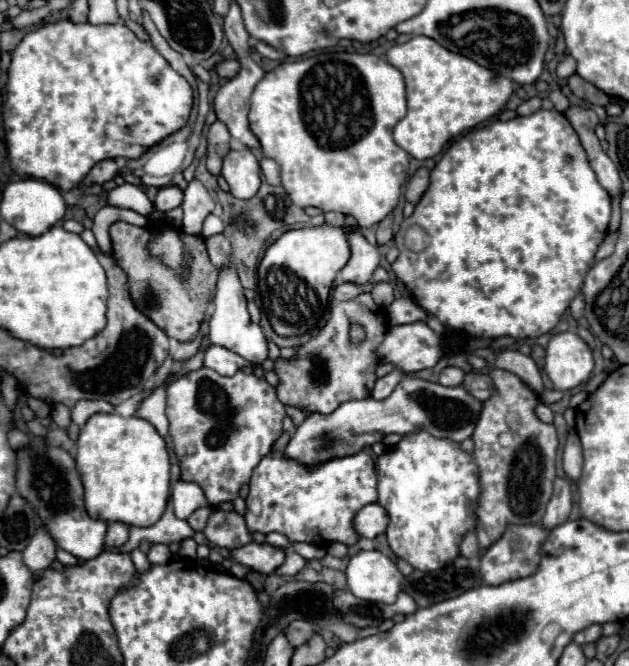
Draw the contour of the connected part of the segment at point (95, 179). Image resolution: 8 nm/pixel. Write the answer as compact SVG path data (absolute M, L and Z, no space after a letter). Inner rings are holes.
M108 159L108 161L100 161L98 165L94 165L82 183L84 185L94 185L94 183L102 185L102 183L110 181L114 175L116 175L116 163L112 159Z

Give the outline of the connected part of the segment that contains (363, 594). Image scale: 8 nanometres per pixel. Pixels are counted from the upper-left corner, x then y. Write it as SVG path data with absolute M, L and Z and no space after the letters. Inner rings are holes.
M380 551L356 553L346 569L348 591L364 601L394 603L402 589L402 573L390 557Z

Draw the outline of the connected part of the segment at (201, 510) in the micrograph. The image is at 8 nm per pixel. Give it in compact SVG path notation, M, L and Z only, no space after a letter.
M204 505L204 507L198 507L186 521L190 523L190 527L194 531L202 531L206 527L206 521L208 521L208 515L212 513L212 507L210 505Z

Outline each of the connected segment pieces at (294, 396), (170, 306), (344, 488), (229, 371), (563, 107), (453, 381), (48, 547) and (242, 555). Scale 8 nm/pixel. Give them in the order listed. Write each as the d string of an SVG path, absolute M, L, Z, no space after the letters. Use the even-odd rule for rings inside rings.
M360 293L356 299L332 307L328 323L308 343L296 347L292 359L280 357L274 361L274 371L280 379L276 387L280 403L308 413L332 413L346 401L370 397L378 365L374 351L382 343L386 329L386 311L374 303L370 293ZM352 319L366 329L366 339L360 345L352 345L348 339Z
M120 221L110 227L110 237L112 255L128 275L130 297L136 307L144 315L148 315L148 319L152 319L168 337L178 341L192 341L200 329L208 303L212 301L212 289L216 285L216 267L210 263L204 243L196 235L182 233L186 249L188 253L192 253L192 271L188 273L188 281L182 283L172 269L164 267L158 259L148 255L146 243L148 239L152 239L152 233L148 229Z
M282 433L272 453L266 455L252 473L244 513L248 531L262 535L278 531L290 541L314 545L326 545L332 541L354 545L358 535L352 531L352 515L360 507L376 503L374 459L366 451L360 451L344 459L332 459L332 463L324 463L324 467L306 469L282 457L288 439L290 435Z
M210 345L204 353L204 365L214 369L216 373L220 375L234 375L238 369L246 367L248 361L242 359L240 355L224 349L224 347L218 347L218 345Z
M550 91L550 101L554 103L554 109L556 111L560 111L560 113L566 113L568 111L568 107L570 107L570 103L568 103L568 99L560 93L560 91Z
M446 367L440 375L440 385L446 385L446 387L462 385L462 381L464 381L464 371L458 367Z
M44 525L38 527L38 531L30 539L22 555L24 555L24 563L28 563L28 567L34 571L36 577L40 575L40 571L50 567L50 563L56 557L56 541Z
M248 543L244 547L232 549L230 553L236 563L264 575L276 571L286 559L286 553L282 549L276 549L268 543Z

